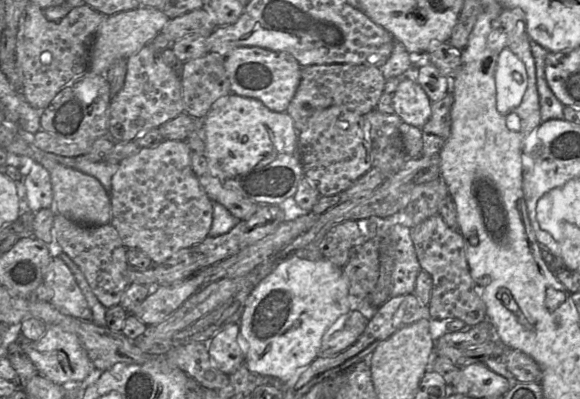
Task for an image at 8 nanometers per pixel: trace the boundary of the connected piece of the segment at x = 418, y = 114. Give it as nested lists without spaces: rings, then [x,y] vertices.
[[[413,76],[400,80],[392,101],[395,114],[402,122],[421,129],[430,118],[432,102]]]

